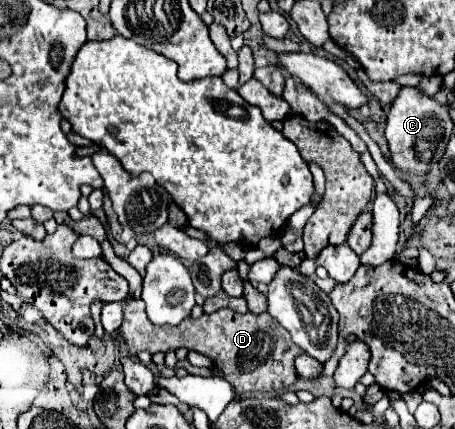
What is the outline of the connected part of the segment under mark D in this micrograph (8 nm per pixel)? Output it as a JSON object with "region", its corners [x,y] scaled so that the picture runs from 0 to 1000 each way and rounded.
{"region":[[[284,699],[275,713],[275,741],[262,769],[244,779],[248,802],[275,802],[284,830],[301,830],[323,816],[371,821],[389,811],[429,816],[468,839],[468,867],[486,872],[516,909],[521,928],[538,928],[552,914],[618,914],[640,904],[653,890],[644,839],[666,825],[666,816],[640,793],[635,774],[587,727],[578,732],[525,732],[508,727],[508,718],[481,718],[468,732],[446,732],[442,741],[411,741],[402,755],[376,760],[341,760],[323,746],[314,699]]]}

